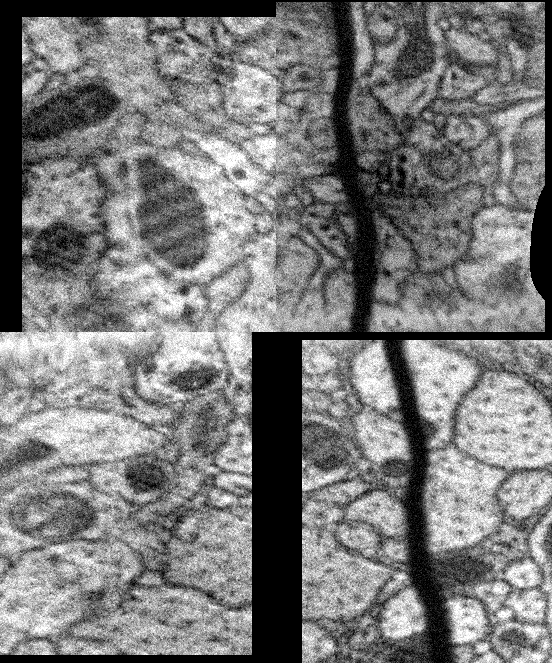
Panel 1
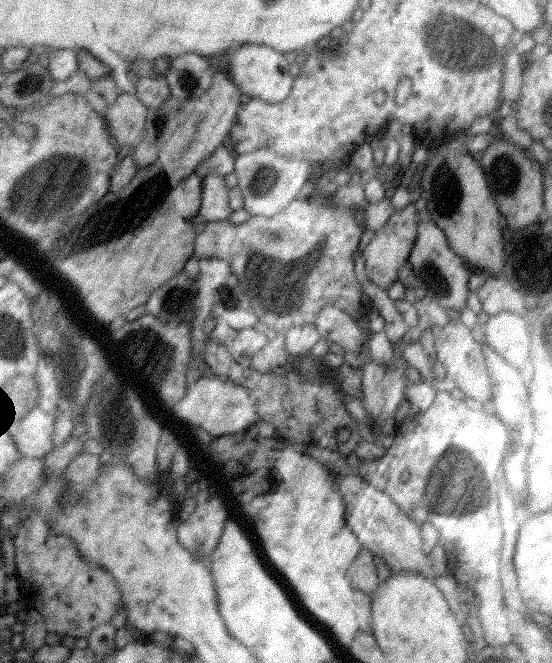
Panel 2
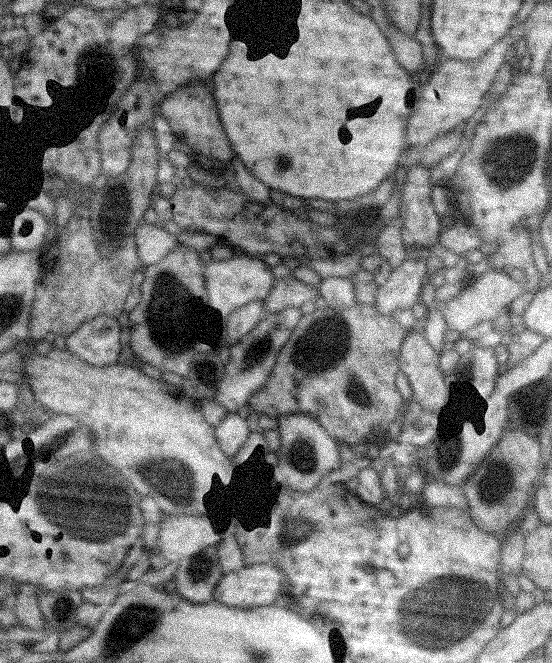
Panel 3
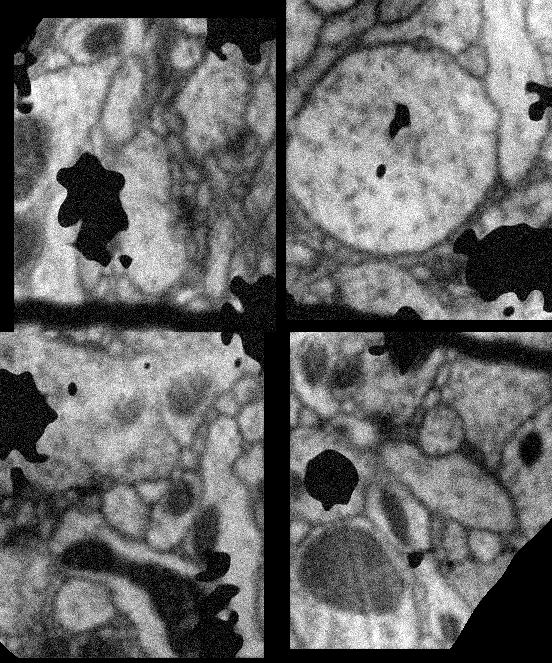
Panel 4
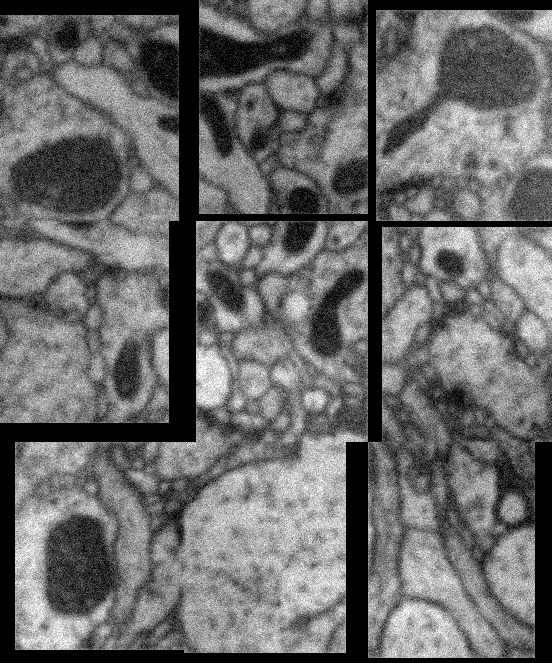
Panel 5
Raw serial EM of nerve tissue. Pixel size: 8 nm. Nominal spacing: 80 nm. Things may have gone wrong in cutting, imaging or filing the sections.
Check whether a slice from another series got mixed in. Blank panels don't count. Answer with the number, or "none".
1

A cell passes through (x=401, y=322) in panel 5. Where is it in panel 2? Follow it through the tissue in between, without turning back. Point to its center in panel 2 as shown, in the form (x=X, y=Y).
(x=389, y=245)

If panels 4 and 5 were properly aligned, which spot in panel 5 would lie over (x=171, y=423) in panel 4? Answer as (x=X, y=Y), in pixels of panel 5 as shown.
(x=301, y=181)

